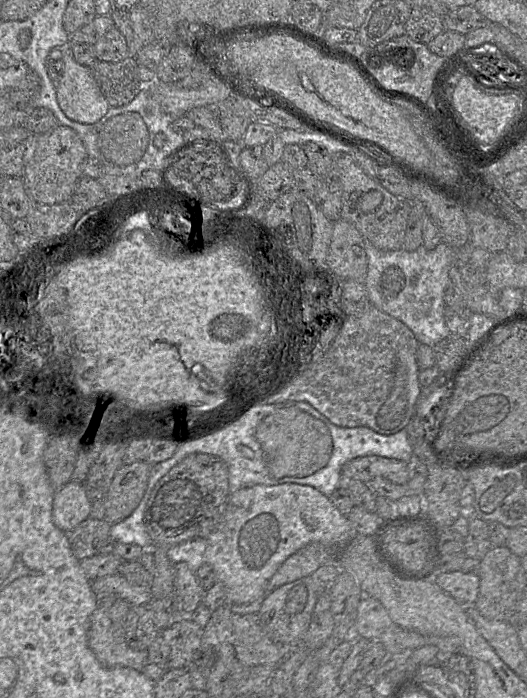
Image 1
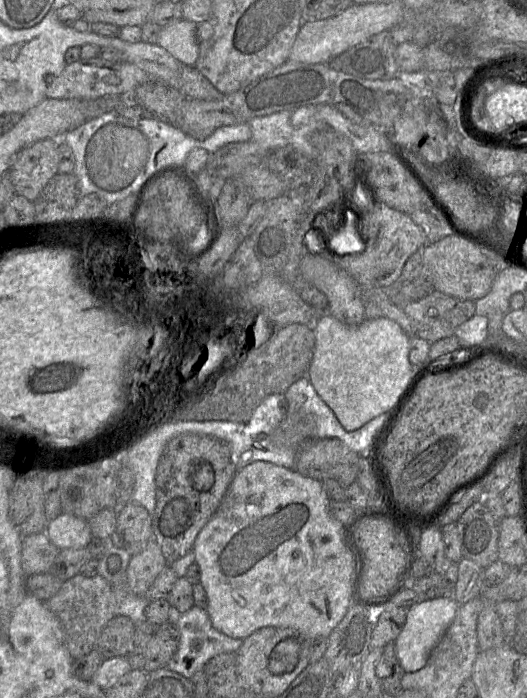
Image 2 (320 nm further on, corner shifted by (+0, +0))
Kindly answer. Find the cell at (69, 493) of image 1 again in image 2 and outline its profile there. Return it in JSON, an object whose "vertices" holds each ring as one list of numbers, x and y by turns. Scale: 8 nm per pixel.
{"vertices":[[69,513,49,520,45,534,60,550,86,548,92,537,88,521]]}

